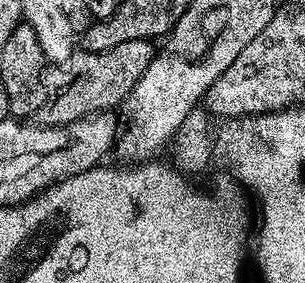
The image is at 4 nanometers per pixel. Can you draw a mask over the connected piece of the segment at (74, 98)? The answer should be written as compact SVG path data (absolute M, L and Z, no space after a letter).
M135 40L122 42L122 46L114 46L114 50L77 50L62 62L49 63L44 70L44 85L48 97L39 110L39 123L69 124L84 116L112 110L115 104L116 107L123 105L134 90L138 78L142 78L146 66L150 66L153 55L153 41Z

